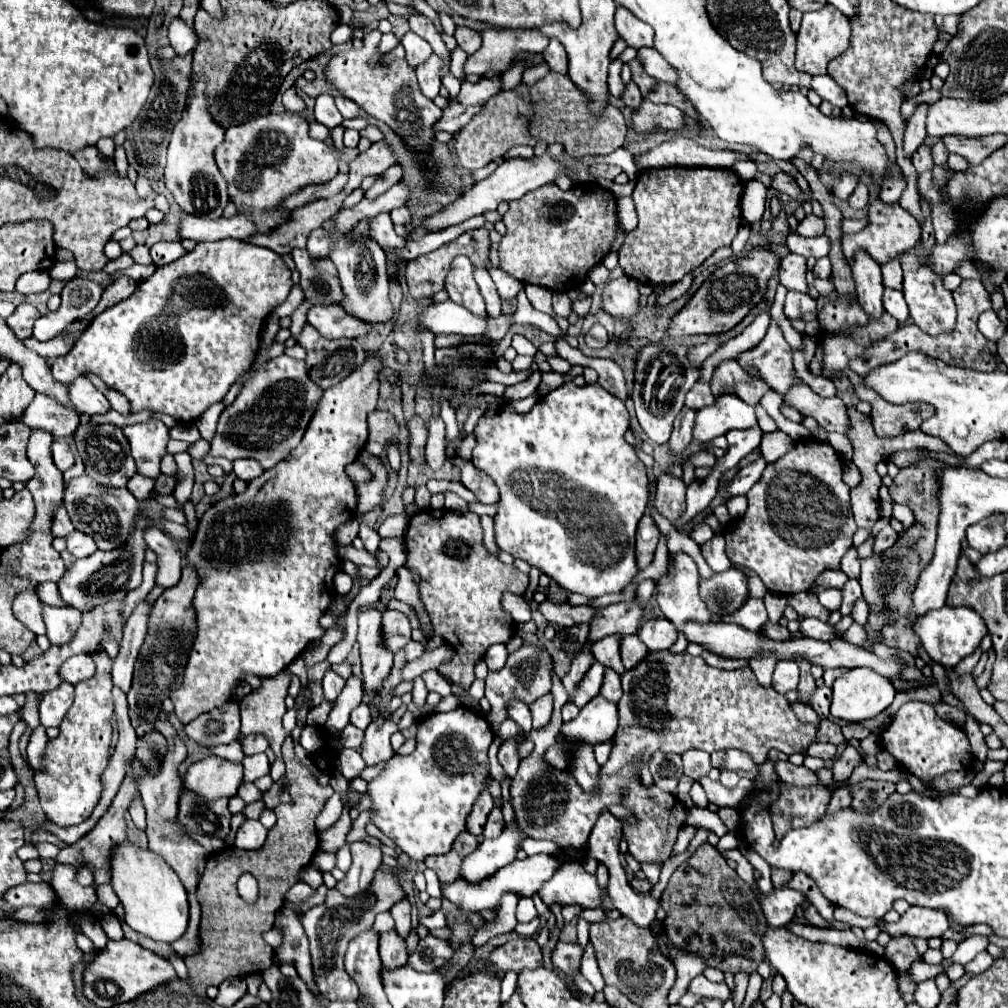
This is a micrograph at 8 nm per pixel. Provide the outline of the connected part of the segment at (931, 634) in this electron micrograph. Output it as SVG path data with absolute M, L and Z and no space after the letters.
M942 606L938 610L930 610L924 616L920 616L918 620L918 636L922 640L924 650L928 652L928 656L942 664L942 666L956 666L962 658L970 656L978 646L980 640L986 634L986 624L984 620L970 608L952 608L952 606Z

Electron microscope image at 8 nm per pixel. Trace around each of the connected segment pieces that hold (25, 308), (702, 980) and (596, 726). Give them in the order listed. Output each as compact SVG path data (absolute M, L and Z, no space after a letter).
M24 302L14 310L14 314L6 320L6 324L10 324L10 328L14 328L16 336L22 336L22 340L26 340L26 338L30 338L32 326L38 318L40 318L40 312L30 302Z
M704 974L696 976L690 986L688 992L700 996L700 998L730 998L730 990L726 986L726 982L710 982Z
M596 696L594 700L590 700L590 704L586 704L580 714L570 720L570 722L564 722L562 728L560 728L560 736L556 738L556 744L552 748L546 750L544 754L544 760L552 766L552 768L558 768L562 772L570 772L570 762L572 762L572 754L574 754L574 748L580 746L580 744L588 744L588 746L596 746L600 742L608 742L614 732L616 732L616 726L618 726L618 710L616 710L616 704L610 704L608 700L602 700L602 696Z

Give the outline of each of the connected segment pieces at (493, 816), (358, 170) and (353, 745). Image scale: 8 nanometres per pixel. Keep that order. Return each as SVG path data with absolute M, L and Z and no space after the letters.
M494 806L492 812L488 814L488 820L486 820L486 826L484 826L484 838L498 838L503 828L504 818L502 810L498 806Z
M384 140L374 142L366 152L362 152L362 160L356 160L354 164L350 164L350 180L346 184L348 192L354 192L366 176L382 174L394 164L396 164L396 156L392 148Z
M349 723L340 734L345 748L358 749L364 738L364 731Z

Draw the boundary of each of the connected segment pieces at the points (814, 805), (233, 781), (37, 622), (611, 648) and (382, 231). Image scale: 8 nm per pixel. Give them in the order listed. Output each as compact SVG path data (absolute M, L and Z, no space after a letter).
M822 784L782 786L778 798L770 804L776 838L782 840L790 828L800 828L822 818L826 814L830 798L832 790Z
M218 756L192 764L184 776L184 790L206 800L232 798L242 784L242 766Z
M24 590L20 594L16 594L14 604L12 604L14 616L36 636L46 634L46 628L42 624L42 614L38 608L38 594L34 590Z
M614 634L614 636L606 636L606 638L598 640L596 644L592 644L592 654L594 654L594 658L596 658L600 664L604 664L606 668L612 668L614 672L622 674L626 668L624 668L622 660L620 660L618 640L620 640L618 634Z
M386 212L370 220L370 230L372 230L372 240L376 240L384 250L392 250L392 248L398 250L406 244L406 240L394 232L394 224L390 220L390 214Z

